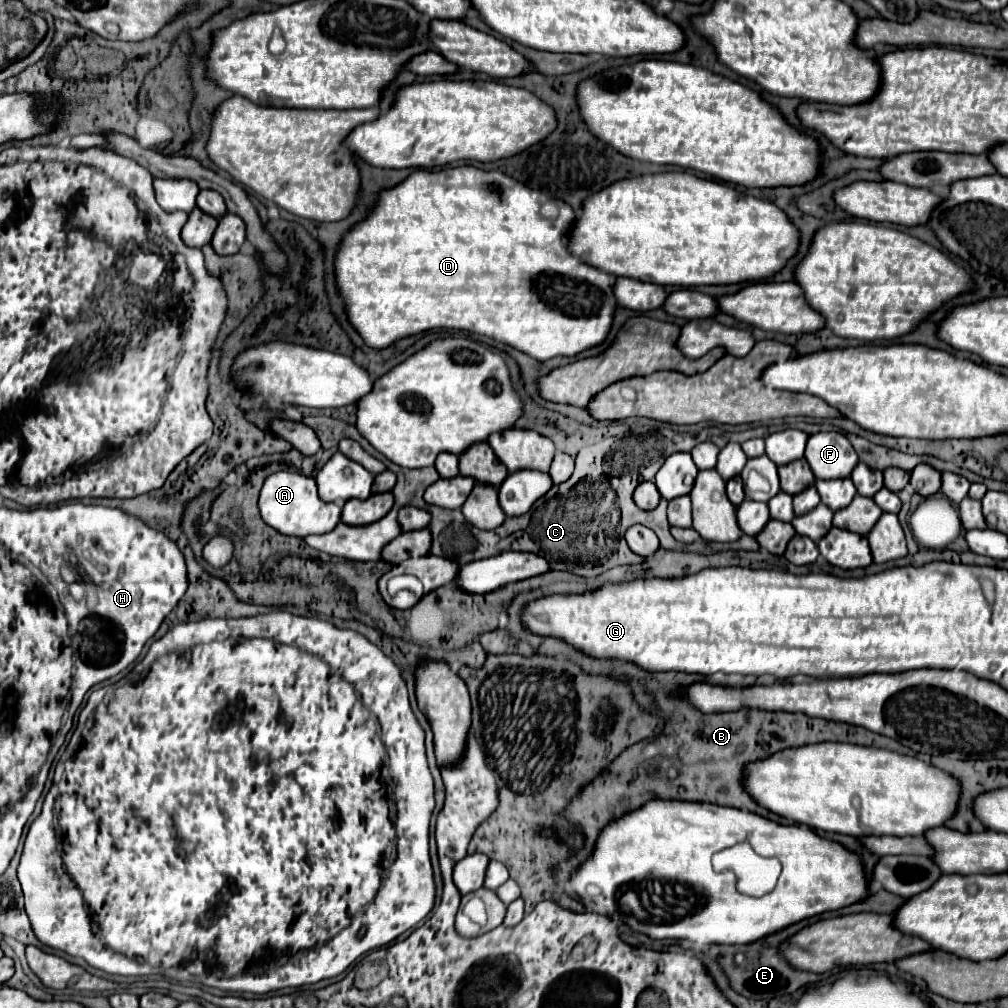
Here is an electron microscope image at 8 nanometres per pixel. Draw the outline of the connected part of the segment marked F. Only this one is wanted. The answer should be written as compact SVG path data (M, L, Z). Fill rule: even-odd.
M817 432L809 436L805 458L815 472L815 478L843 478L849 476L859 462L851 442L841 432Z

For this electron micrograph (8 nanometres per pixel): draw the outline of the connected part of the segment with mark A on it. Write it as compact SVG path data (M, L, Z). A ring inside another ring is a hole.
M277 472L271 474L261 490L259 510L263 520L279 532L287 536L309 536L309 534L325 534L331 532L341 520L341 506L323 502L317 494L317 482L311 476L291 474L291 472Z

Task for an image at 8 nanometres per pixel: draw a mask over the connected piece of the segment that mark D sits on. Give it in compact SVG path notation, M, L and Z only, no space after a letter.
M467 164L455 166L455 168L443 168L439 172L415 170L401 184L381 190L377 194L373 210L369 210L369 214L361 222L357 222L351 230L347 230L343 234L343 238L337 246L337 252L335 252L335 260L333 260L337 292L345 304L345 312L347 312L351 326L359 332L363 342L375 350L387 348L395 340L415 334L415 332L425 332L431 328L449 328L449 330L467 330L467 332L483 334L497 342L509 344L541 362L549 360L553 356L575 356L591 346L601 344L609 332L613 312L617 308L617 302L611 292L611 284L613 284L615 276L603 274L601 270L583 264L581 260L573 258L567 252L565 234L571 228L575 214L565 202L557 200L557 218L545 218L543 206L547 202L549 202L547 196L543 196L541 192L535 192L535 190L529 190L527 186L523 186L521 182L509 178L507 174L503 174L499 170L487 172L487 170L481 170L475 166L467 166Z

